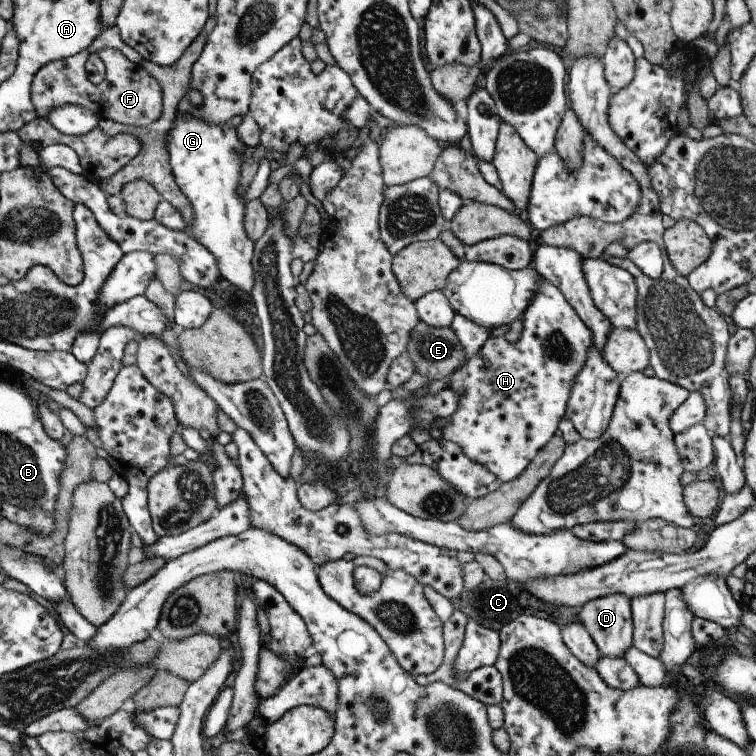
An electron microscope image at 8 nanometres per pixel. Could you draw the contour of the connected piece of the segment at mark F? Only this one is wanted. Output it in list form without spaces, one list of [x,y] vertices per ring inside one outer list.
[[[105,48],[99,52],[107,73],[100,84],[95,85],[86,77],[84,63],[89,50],[84,49],[67,59],[45,64],[35,74],[31,84],[31,101],[38,116],[46,117],[49,110],[72,103],[89,108],[100,119],[113,120],[130,127],[147,127],[161,117],[163,92],[158,81],[146,72],[139,63],[132,62],[123,52],[115,48]]]

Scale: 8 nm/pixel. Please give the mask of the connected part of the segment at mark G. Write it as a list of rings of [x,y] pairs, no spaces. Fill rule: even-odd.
[[[177,118],[167,136],[169,142],[169,163],[176,184],[188,197],[193,208],[193,225],[189,233],[214,256],[222,278],[240,290],[251,294],[255,285],[255,274],[252,266],[254,243],[248,238],[244,228],[245,204],[239,197],[240,169],[243,165],[245,144],[240,142],[237,132],[228,124],[211,125],[198,118]]]

